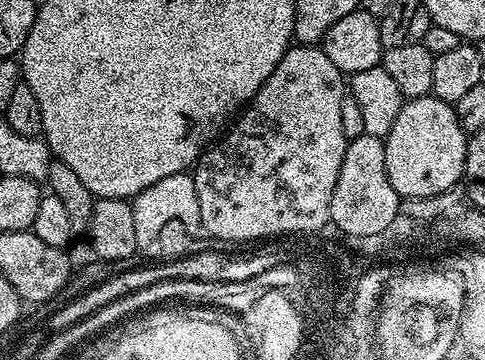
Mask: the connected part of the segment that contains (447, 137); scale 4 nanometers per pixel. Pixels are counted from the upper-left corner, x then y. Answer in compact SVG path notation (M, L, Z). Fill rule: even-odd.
M434 96L404 101L383 144L385 172L389 172L389 184L393 184L400 199L418 200L437 196L437 192L460 185L468 137L467 131L461 128L452 103Z

